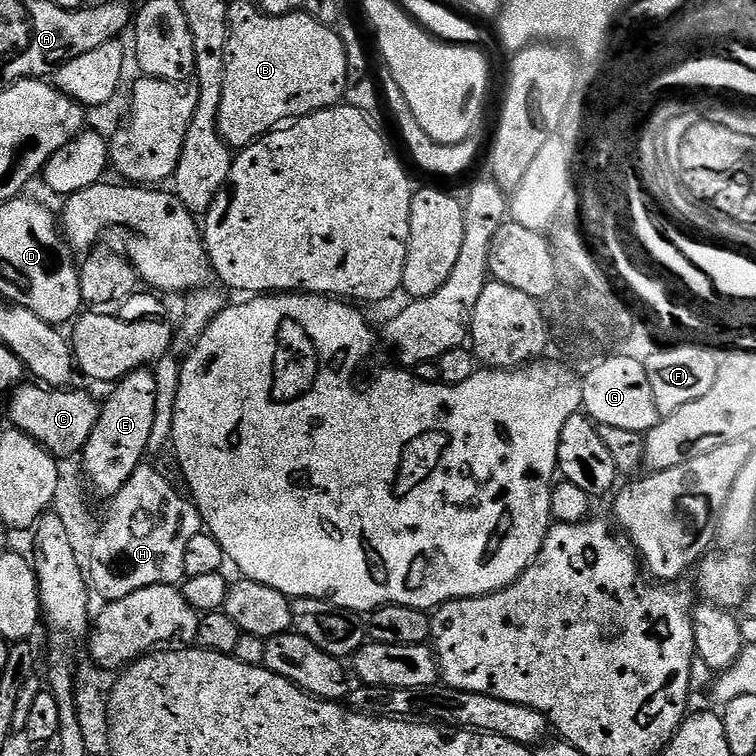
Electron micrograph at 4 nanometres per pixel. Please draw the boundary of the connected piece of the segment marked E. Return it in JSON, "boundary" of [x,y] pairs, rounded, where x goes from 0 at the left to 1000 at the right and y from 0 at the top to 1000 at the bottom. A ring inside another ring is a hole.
{"boundary":[[[194,485],[163,497],[149,513],[153,515],[144,521],[143,530],[132,534],[132,552],[108,599],[115,639],[122,639],[123,648],[139,659],[153,656],[192,607],[198,569],[204,569],[204,542],[209,537],[206,493]]]}

